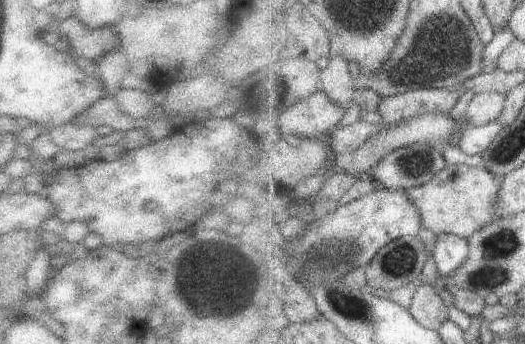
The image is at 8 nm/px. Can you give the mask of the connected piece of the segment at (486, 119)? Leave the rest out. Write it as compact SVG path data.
M489 91L477 95L470 103L466 117L470 119L470 128L482 127L497 120L506 107L507 93Z

